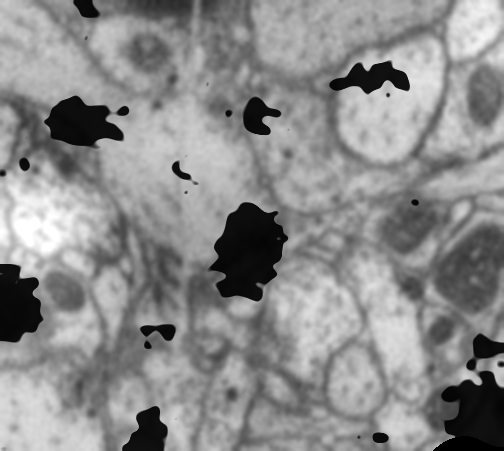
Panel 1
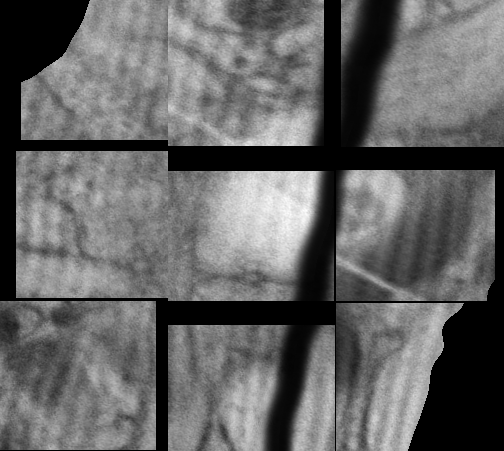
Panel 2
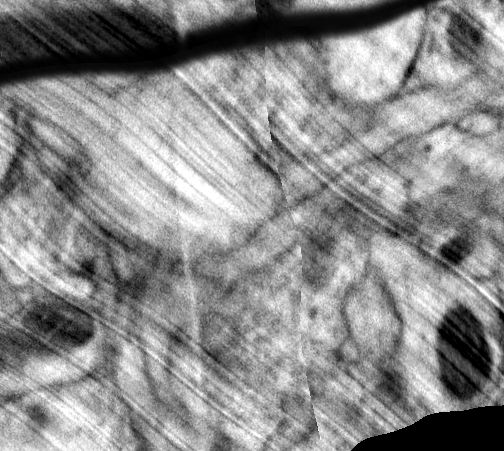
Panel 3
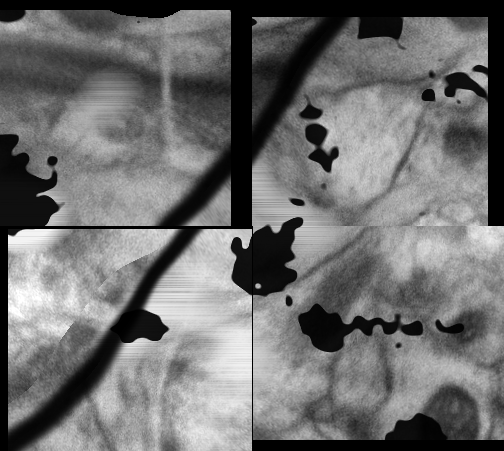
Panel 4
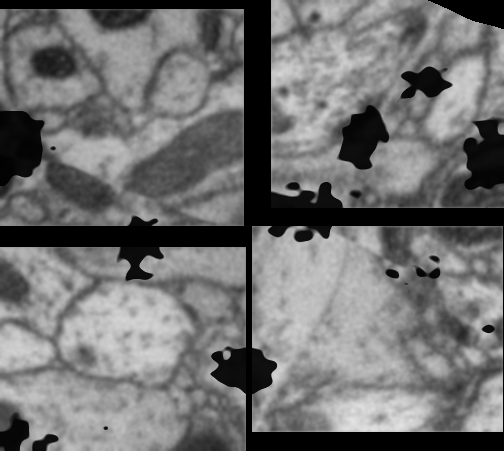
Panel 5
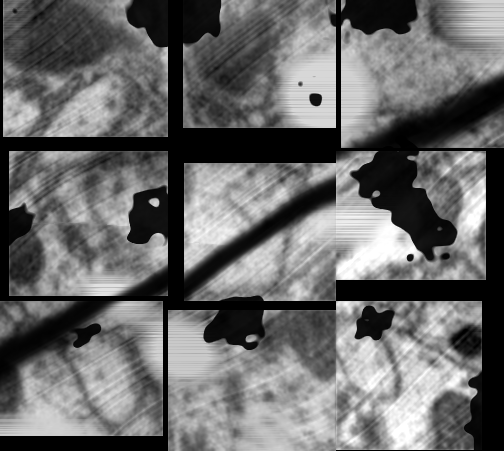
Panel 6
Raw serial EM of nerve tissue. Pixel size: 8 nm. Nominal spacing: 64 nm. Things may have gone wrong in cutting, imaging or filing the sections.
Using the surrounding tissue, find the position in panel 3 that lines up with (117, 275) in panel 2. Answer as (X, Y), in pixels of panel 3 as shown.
(364, 232)

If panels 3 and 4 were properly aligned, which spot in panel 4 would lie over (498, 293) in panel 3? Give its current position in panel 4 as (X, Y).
(498, 381)

